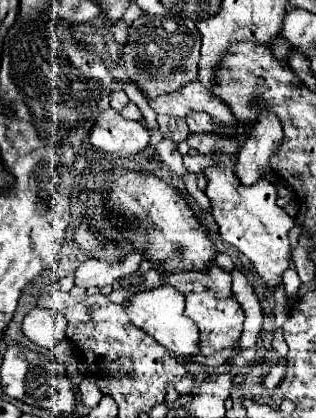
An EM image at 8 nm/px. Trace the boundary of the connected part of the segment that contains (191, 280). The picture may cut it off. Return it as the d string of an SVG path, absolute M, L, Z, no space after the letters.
M215 262L209 264L211 268L207 270L191 270L191 272L163 272L161 280L169 286L179 288L185 298L187 298L187 308L185 316L191 318L201 332L199 338L199 348L203 356L211 356L223 348L233 348L239 342L241 330L243 330L243 320L245 312L241 304L233 298L231 294L231 274L217 266Z

